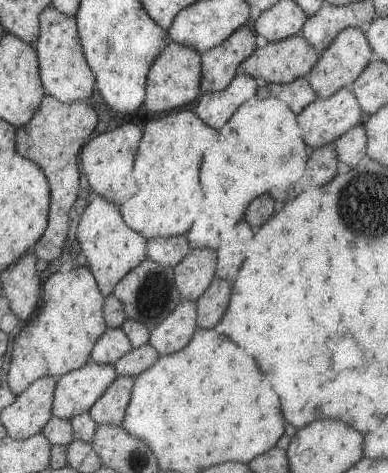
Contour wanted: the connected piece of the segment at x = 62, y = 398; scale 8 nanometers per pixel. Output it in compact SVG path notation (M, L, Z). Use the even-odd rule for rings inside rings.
M90 359L85 365L58 377L51 415L70 420L85 413L116 378L113 364L98 364Z

